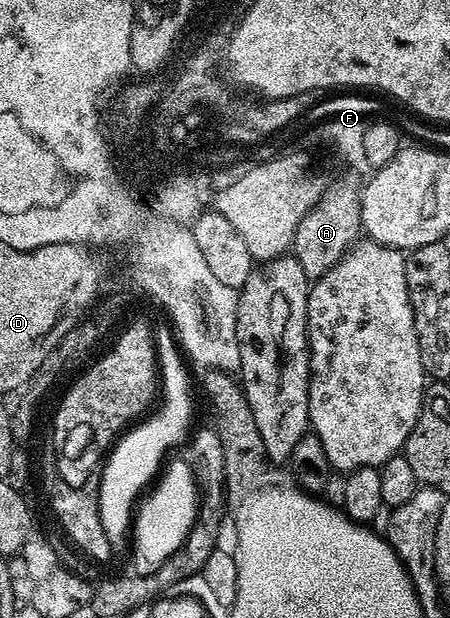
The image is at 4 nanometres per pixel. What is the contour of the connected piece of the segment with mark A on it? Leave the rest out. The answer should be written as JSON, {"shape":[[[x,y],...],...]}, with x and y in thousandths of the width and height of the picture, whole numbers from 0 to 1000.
{"shape":[[[753,296],[724,311],[696,340],[669,358],[656,379],[651,416],[678,435],[684,453],[707,455],[762,421],[802,380],[800,304],[780,296]]]}

